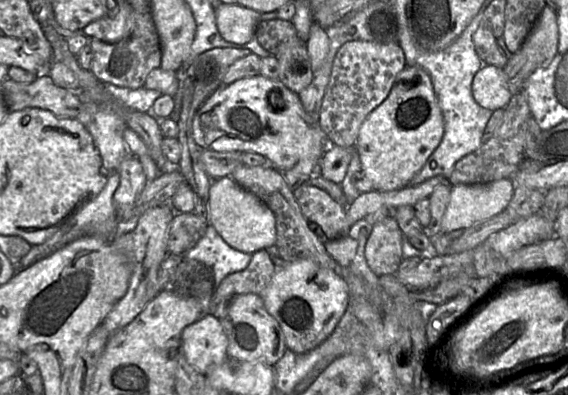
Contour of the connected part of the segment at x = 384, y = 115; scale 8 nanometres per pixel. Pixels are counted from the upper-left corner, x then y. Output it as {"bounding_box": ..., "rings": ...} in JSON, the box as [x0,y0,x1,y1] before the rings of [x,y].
{"bounding_box":[354,66,443,192],"rings":[[[406,66],[397,74],[387,98],[362,123],[354,148],[373,190],[390,192],[408,186],[443,135],[443,115],[429,74],[422,68]]]}

